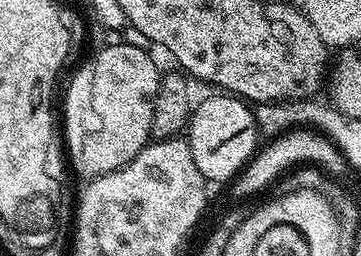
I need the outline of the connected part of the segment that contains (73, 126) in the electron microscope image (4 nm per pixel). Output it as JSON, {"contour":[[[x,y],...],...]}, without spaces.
{"contour":[[[109,45],[97,53],[94,61],[81,65],[77,74],[69,81],[69,90],[65,93],[65,143],[67,161],[79,176],[84,179],[102,177],[111,171],[121,169],[144,145],[151,140],[151,111],[157,94],[157,84],[161,73],[157,65],[137,45]]]}

